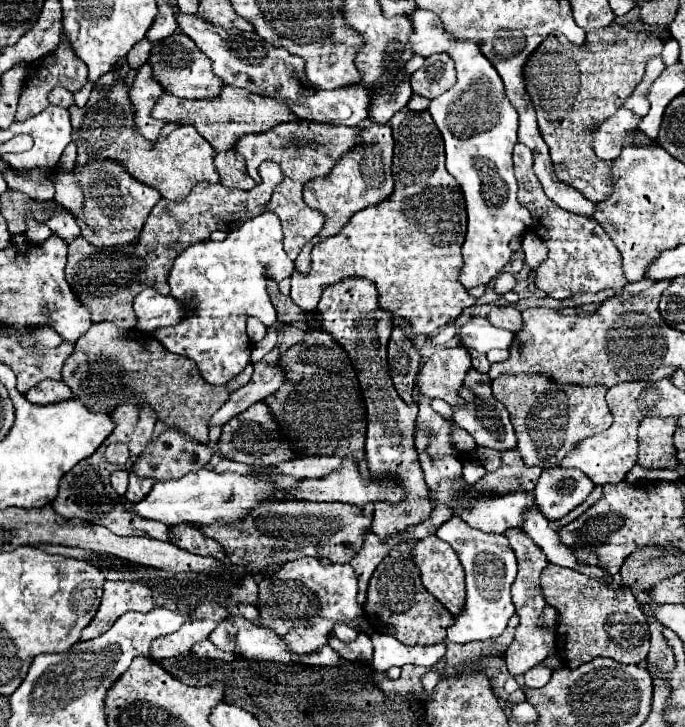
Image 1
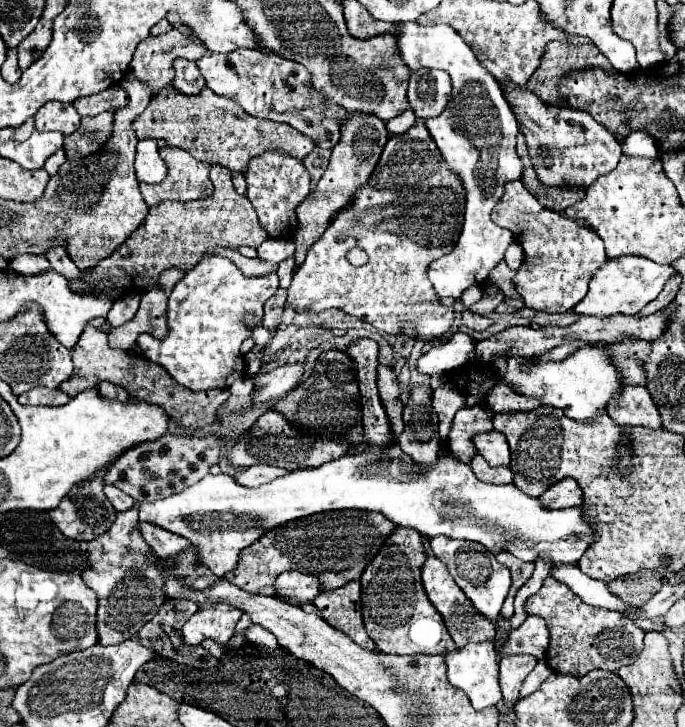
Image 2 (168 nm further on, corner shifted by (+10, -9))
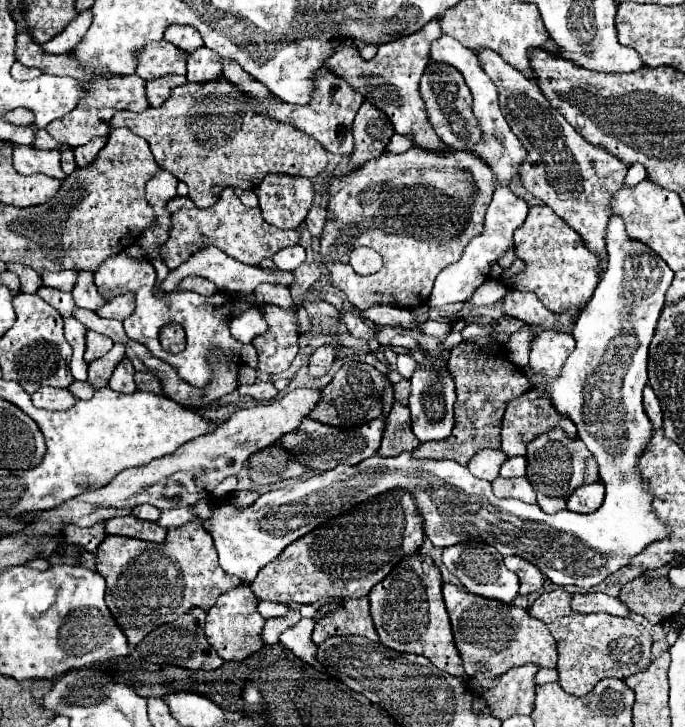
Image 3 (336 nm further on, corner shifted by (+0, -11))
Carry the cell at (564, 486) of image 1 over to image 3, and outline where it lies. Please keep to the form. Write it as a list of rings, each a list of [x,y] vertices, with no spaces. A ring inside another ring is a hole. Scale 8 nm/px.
[[[595,481],[591,485],[579,487],[571,495],[571,499],[567,499],[567,509],[575,513],[593,513],[603,503],[603,497],[605,497],[605,485],[603,481]]]

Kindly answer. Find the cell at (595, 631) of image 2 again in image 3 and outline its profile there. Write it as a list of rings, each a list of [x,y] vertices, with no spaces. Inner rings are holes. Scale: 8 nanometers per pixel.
[[[557,589],[551,593],[543,593],[541,597],[537,597],[533,607],[529,607],[529,613],[535,619],[543,621],[557,641],[559,685],[569,695],[583,697],[605,677],[627,679],[629,675],[635,675],[649,667],[653,639],[643,625],[609,613],[573,613],[569,601],[571,595]]]

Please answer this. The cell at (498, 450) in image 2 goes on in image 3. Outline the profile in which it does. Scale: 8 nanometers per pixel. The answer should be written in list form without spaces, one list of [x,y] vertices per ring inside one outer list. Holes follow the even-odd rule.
[[[511,457],[501,467],[501,477],[525,477],[525,457]]]

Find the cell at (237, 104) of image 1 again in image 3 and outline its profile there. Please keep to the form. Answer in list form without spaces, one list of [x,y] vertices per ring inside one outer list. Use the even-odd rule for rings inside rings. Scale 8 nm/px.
[[[185,83],[181,87],[175,87],[169,99],[157,109],[149,107],[141,113],[119,111],[111,119],[111,129],[115,127],[127,127],[135,135],[143,137],[149,143],[159,167],[171,171],[171,175],[175,175],[189,187],[189,197],[199,209],[215,205],[225,187],[255,189],[263,181],[263,177],[271,173],[311,179],[323,173],[327,167],[327,151],[319,141],[307,137],[297,127],[259,115],[233,83]]]

